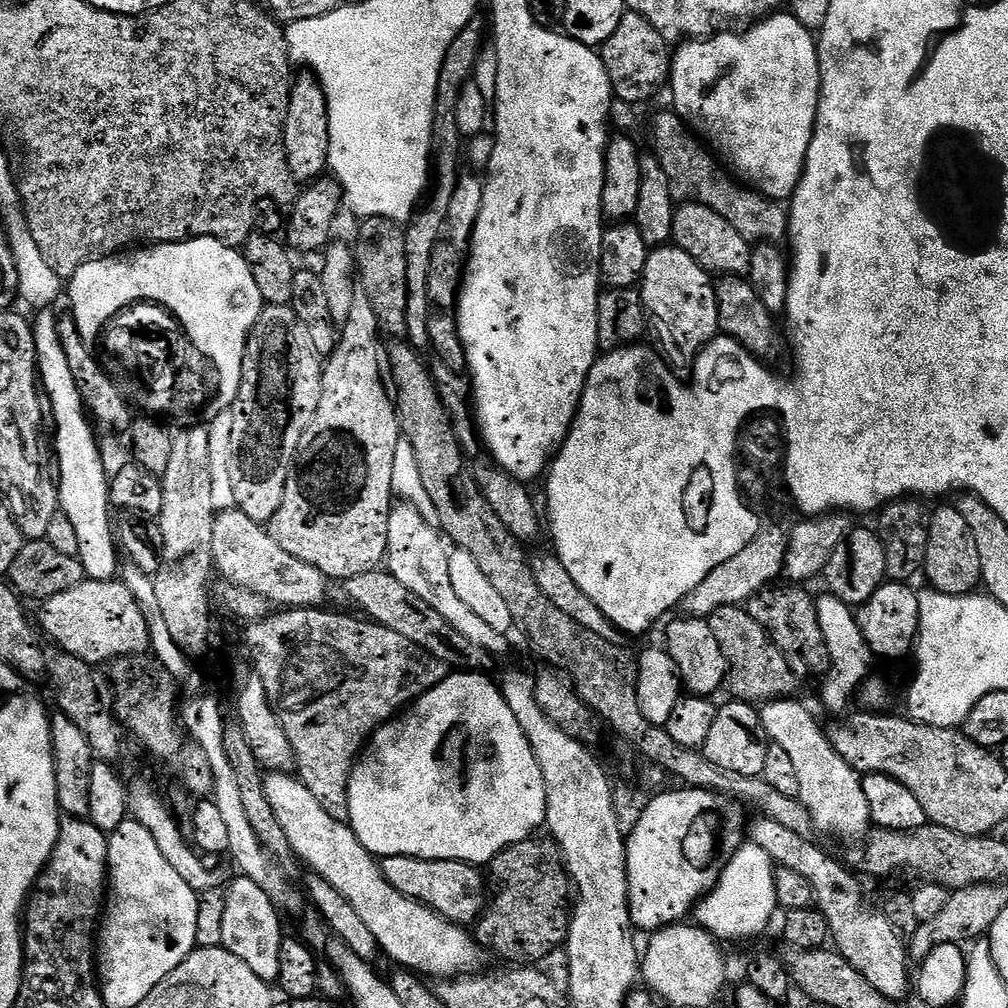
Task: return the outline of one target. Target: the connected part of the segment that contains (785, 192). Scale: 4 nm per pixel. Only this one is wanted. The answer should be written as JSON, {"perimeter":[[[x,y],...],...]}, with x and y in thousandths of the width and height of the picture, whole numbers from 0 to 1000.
{"perimeter":[[[785,14],[759,16],[739,28],[742,28],[739,32],[718,30],[701,38],[687,38],[670,49],[665,76],[666,106],[688,132],[701,140],[705,150],[739,184],[766,198],[782,200],[794,184],[800,153],[804,149],[804,137],[810,124],[813,100],[813,59],[810,53],[812,40]]]}

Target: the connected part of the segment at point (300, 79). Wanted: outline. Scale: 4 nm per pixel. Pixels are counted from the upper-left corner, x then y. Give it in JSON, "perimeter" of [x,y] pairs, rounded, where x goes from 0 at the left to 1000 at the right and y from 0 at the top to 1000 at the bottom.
{"perimeter":[[[306,69],[299,72],[299,75],[297,72],[290,80],[290,92],[282,118],[282,141],[288,173],[295,181],[309,181],[318,178],[325,167],[327,113],[323,95],[315,77]]]}

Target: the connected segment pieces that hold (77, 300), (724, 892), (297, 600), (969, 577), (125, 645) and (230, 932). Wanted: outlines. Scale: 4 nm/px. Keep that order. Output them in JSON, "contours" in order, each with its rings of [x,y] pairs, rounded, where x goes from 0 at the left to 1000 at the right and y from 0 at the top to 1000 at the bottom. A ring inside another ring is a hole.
{"contours":[[[[212,236],[139,244],[134,248],[123,248],[113,254],[101,254],[98,258],[90,258],[82,262],[66,279],[65,296],[66,294],[71,301],[69,313],[77,323],[77,331],[81,331],[81,339],[88,343],[91,342],[91,333],[95,333],[95,325],[99,325],[99,317],[103,317],[103,313],[107,313],[111,306],[119,306],[123,298],[131,298],[134,294],[148,294],[170,302],[179,312],[179,316],[183,317],[183,321],[187,322],[187,328],[190,331],[188,337],[192,343],[198,342],[204,354],[213,354],[214,361],[221,370],[221,386],[230,395],[236,391],[240,379],[240,359],[246,333],[250,324],[254,322],[259,308],[264,305],[256,288],[256,280],[252,280],[252,272],[241,249]]],[[[738,835],[715,863],[706,884],[689,898],[688,909],[691,909],[689,912],[693,920],[705,925],[714,935],[742,933],[745,929],[756,928],[766,908],[772,905],[768,883],[769,866],[764,847],[760,847],[756,839]]],[[[235,503],[219,507],[214,513],[210,559],[213,566],[217,570],[219,567],[226,574],[227,580],[252,585],[252,589],[260,589],[260,593],[264,593],[267,600],[270,601],[281,601],[283,604],[312,603],[320,600],[322,598],[320,595],[324,596],[327,591],[327,576],[319,569],[319,565],[308,562],[308,558],[300,558],[300,554],[292,554],[292,550],[280,546],[280,542],[276,542],[276,538],[272,538],[272,534],[266,529],[263,521],[244,514],[244,510],[240,510]]],[[[947,502],[926,507],[921,514],[923,534],[919,542],[919,554],[915,561],[916,570],[921,570],[922,579],[928,586],[943,591],[965,588],[972,580],[974,558],[970,555],[970,542],[958,514],[950,510]],[[969,581],[969,583],[967,583]]],[[[112,573],[110,575],[88,575],[83,574],[80,579],[73,581],[73,585],[65,585],[62,589],[54,589],[48,595],[43,596],[39,600],[40,603],[40,619],[38,615],[38,623],[41,628],[44,627],[52,634],[51,638],[55,642],[61,643],[63,647],[73,649],[77,654],[83,655],[85,658],[92,661],[102,660],[104,657],[115,655],[118,651],[138,651],[148,646],[149,640],[147,638],[147,622],[145,621],[145,613],[141,609],[141,605],[137,601],[137,597],[133,593],[133,589],[129,589],[129,585],[118,574]]],[[[235,868],[233,874],[225,878],[224,887],[224,904],[223,910],[220,911],[220,937],[226,945],[232,946],[234,950],[243,954],[248,962],[252,963],[256,969],[266,975],[273,975],[277,963],[277,943],[279,935],[282,930],[282,923],[278,917],[277,902],[268,892],[267,888],[251,872]]]]}

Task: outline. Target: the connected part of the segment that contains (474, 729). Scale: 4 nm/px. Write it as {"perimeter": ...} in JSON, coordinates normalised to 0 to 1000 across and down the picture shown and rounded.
{"perimeter":[[[452,665],[441,670],[423,688],[419,688],[400,708],[373,723],[368,734],[361,739],[359,749],[349,762],[349,771],[345,777],[347,788],[347,808],[344,816],[352,829],[359,835],[364,845],[374,851],[383,849],[410,849],[420,853],[457,853],[473,859],[483,858],[496,844],[525,832],[532,820],[541,816],[542,808],[542,776],[538,772],[538,764],[534,760],[534,752],[522,732],[518,728],[518,720],[514,720],[514,712],[510,712],[510,704],[496,688],[493,676],[479,671],[476,665]]]}

